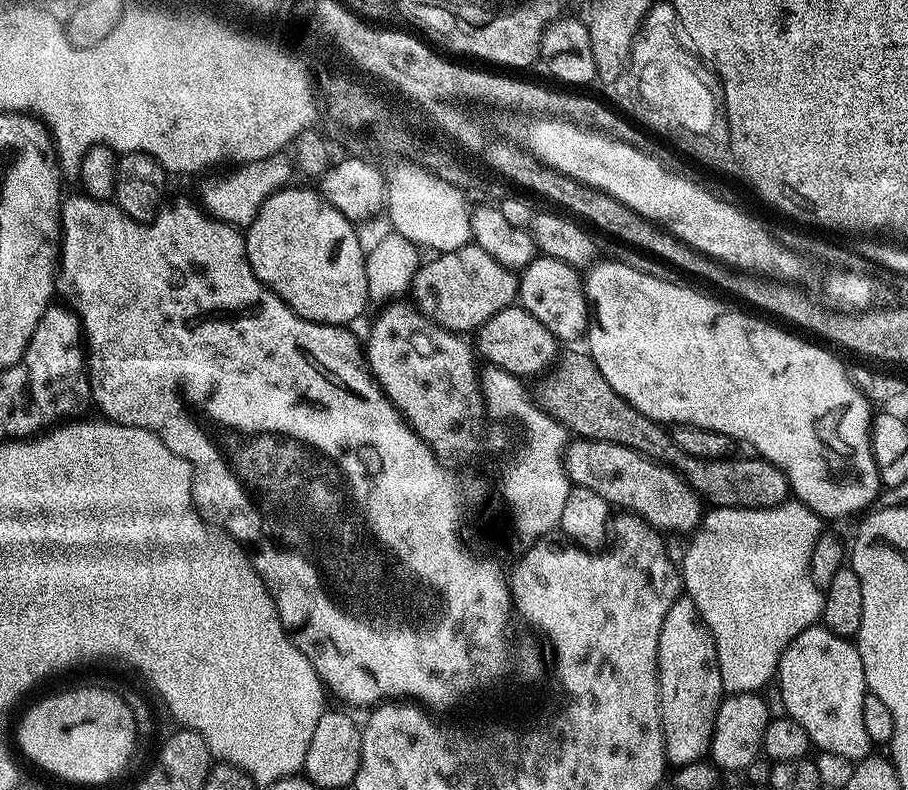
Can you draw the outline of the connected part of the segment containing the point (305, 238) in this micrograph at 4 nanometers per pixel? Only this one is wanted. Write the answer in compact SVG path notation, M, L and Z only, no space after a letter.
M289 186L275 192L274 195L268 196L266 202L260 208L260 212L254 218L254 222L249 224L244 236L244 245L246 246L246 254L250 266L254 270L254 274L260 281L273 292L278 298L282 298L282 302L286 302L286 306L290 306L290 310L294 310L296 316L301 316L304 320L309 320L315 324L338 324L341 326L351 325L351 320L356 320L364 312L364 307L369 307L370 301L367 294L367 278L366 278L366 248L360 245L360 236L356 233L357 225L353 221L344 217L338 209L335 209L330 202L324 200L319 191L311 192L308 188L296 188L297 186Z

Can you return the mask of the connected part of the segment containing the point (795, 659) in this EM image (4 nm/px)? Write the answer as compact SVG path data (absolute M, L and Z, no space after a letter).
M813 626L802 630L780 659L778 683L782 699L786 702L788 716L811 738L813 745L820 752L842 754L842 758L850 758L853 762L864 760L873 751L874 745L870 734L866 734L866 726L862 722L862 698L866 695L862 658L858 654L855 643L851 639L834 634L823 626Z

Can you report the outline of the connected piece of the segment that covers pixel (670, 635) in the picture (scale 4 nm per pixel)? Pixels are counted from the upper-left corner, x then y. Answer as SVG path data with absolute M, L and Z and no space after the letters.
M687 594L681 595L674 606L670 606L666 618L662 618L656 677L660 687L660 721L667 763L679 766L705 759L712 746L712 731L725 691L714 638Z

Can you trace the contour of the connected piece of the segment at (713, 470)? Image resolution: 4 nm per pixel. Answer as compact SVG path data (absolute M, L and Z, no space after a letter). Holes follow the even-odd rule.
M568 352L559 357L535 381L534 399L542 411L550 414L573 437L585 440L614 442L626 446L648 460L665 464L685 480L697 496L717 508L773 508L789 499L788 479L770 461L763 458L752 460L711 460L694 458L674 442L671 431L659 420L651 420L630 402L626 402L602 378L602 370L593 362L592 357L580 352ZM564 356L564 357L563 357ZM708 499L708 500L707 500Z

